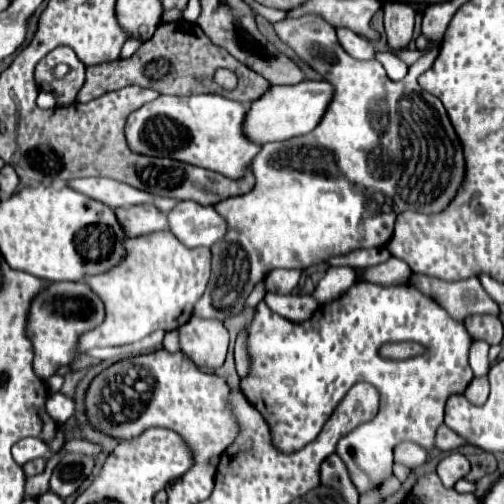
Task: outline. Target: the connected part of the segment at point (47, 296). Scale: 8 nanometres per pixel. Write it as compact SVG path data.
M49 282L29 306L27 312L27 336L33 344L35 360L33 368L41 380L47 380L57 372L57 368L67 366L73 358L77 358L75 344L79 334L95 328L103 322L103 302L85 288L83 282Z

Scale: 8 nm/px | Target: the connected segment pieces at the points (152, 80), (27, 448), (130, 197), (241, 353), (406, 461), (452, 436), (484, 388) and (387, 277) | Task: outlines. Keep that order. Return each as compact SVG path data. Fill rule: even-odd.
M187 20L177 22L161 22L155 30L153 38L143 42L137 52L131 58L125 60L113 60L103 62L97 66L87 68L87 80L83 88L77 94L77 102L89 102L93 98L99 98L111 90L119 90L123 86L137 84L143 88L153 88L159 94L175 94L175 96L193 96L193 94L217 94L229 100L237 100L243 104L251 104L257 100L263 92L267 92L267 86L271 86L263 76L241 64L239 60L231 58L225 48L215 46L197 24ZM217 68L229 68L237 74L239 84L235 90L223 90L215 84L213 74Z
M33 436L21 438L13 448L13 460L17 464L25 464L27 460L33 460L33 458L44 458L48 461L55 454L54 451L47 448L47 444L43 440L33 438Z
M73 178L67 182L67 186L111 208L129 208L133 204L143 204L151 200L151 194L111 178Z
M237 338L237 344L235 344L235 362L237 362L237 372L239 372L239 376L245 376L245 374L247 374L245 338Z
M405 442L395 448L395 462L397 464L403 464L407 468L417 468L417 466L425 464L425 460L427 460L427 452L423 448L419 448L417 444Z
M439 426L437 430L437 438L435 438L435 446L443 452L451 452L451 450L457 450L459 446L465 446L469 444L465 438L461 438L455 430L447 428L447 426Z
M481 376L481 378L473 378L471 384L467 386L467 392L465 392L467 398L471 398L473 404L483 404L489 396L489 382L487 382L487 376Z
M389 258L381 266L371 266L371 268L353 268L357 278L363 278L367 282L377 282L383 286L399 286L407 284L411 276L411 268L395 258Z

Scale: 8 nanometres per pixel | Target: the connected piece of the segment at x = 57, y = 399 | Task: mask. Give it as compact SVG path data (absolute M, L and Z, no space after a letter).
M51 394L47 400L47 414L55 422L65 424L73 416L73 400L63 394Z

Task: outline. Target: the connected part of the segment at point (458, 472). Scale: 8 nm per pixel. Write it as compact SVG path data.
M453 452L453 454L445 456L445 458L439 462L439 466L437 466L437 474L439 474L441 482L443 482L447 488L453 488L453 484L455 484L459 478L463 478L469 470L471 470L469 460L467 460L463 454L459 454L459 452Z

